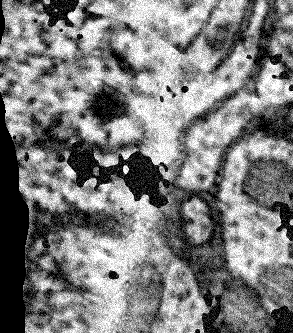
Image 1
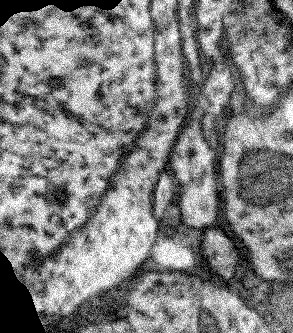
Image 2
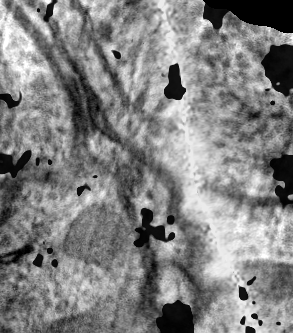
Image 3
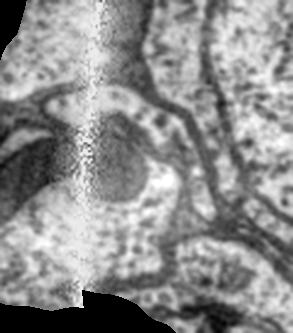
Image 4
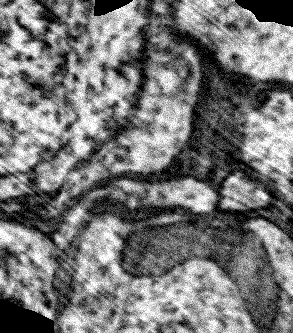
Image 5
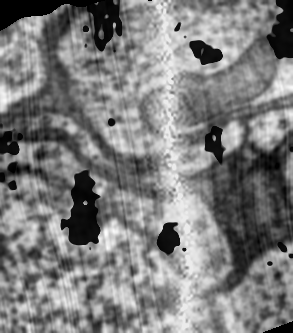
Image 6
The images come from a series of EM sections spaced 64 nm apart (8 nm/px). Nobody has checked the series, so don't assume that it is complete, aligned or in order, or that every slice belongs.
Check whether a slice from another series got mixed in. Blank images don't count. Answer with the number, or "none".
none

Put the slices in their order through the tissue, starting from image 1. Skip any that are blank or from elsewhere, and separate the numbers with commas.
1, 2, 3, 4, 5, 6

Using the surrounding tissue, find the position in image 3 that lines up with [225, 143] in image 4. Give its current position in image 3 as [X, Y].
[156, 127]

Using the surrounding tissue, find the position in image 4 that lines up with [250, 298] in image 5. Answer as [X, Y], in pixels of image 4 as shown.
[19, 190]

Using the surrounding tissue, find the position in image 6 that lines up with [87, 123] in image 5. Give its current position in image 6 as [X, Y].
[122, 252]

